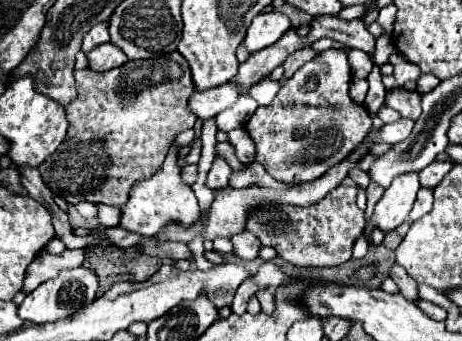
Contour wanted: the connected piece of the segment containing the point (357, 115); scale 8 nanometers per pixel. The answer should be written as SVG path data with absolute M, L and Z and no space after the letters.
M329 48L319 52L311 62L301 66L289 80L285 80L283 88L277 92L269 106L259 106L255 114L245 124L251 140L255 142L255 160L263 164L263 168L283 184L299 184L307 180L315 180L343 160L345 152L351 152L371 130L371 118L367 108L361 108L347 94L351 80L351 70L347 64L347 50Z

